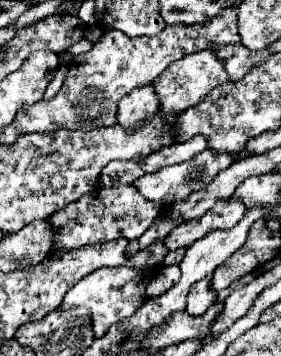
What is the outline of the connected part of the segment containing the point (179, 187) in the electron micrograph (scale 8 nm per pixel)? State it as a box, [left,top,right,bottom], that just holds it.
[133,151,235,205]

